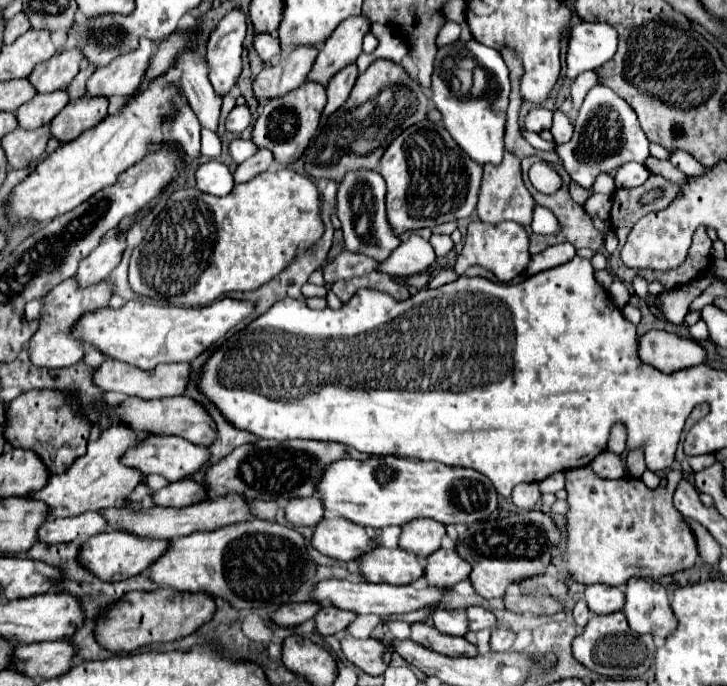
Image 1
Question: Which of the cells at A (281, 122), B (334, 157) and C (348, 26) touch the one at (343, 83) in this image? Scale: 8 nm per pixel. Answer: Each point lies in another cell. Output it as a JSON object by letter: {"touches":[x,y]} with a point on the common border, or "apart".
{"A":{"touches":[326,100]},"B":{"touches":[347,97]},"C":{"touches":[337,72]}}

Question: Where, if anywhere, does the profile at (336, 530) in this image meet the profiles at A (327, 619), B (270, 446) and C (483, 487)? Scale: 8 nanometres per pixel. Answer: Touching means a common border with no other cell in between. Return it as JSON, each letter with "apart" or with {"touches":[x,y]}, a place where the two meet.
{"A":"apart","B":"apart","C":{"touches":[355,522]}}

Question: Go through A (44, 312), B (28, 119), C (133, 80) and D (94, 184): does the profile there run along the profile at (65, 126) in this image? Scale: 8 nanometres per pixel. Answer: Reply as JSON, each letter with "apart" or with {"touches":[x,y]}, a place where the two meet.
{"A":"apart","B":{"touches":[58,112]},"C":{"touches":[97,95]},"D":{"touches":[85,131]}}

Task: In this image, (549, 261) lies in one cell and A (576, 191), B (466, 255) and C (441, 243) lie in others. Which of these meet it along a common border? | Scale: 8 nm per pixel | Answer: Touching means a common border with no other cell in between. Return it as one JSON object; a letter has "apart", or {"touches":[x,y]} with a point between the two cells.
{"A":"apart","B":{"touches":[527,264]},"C":"apart"}

